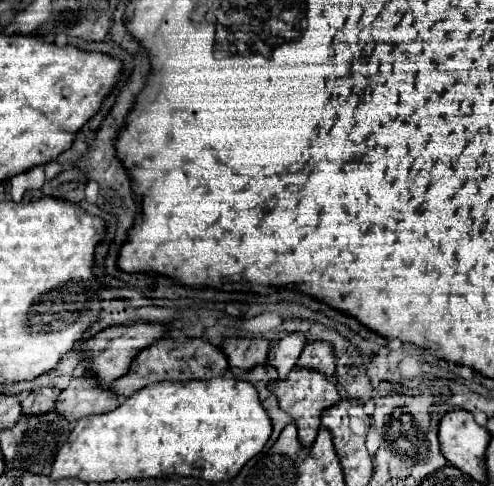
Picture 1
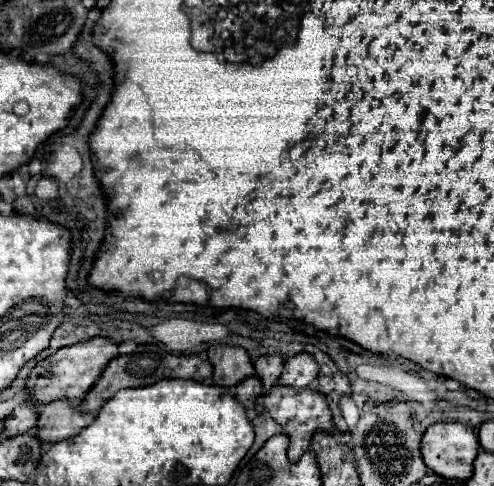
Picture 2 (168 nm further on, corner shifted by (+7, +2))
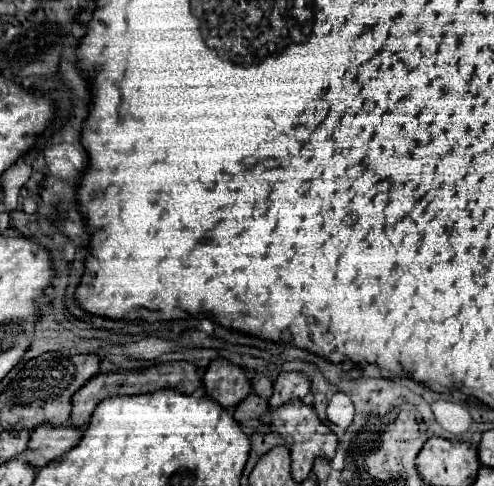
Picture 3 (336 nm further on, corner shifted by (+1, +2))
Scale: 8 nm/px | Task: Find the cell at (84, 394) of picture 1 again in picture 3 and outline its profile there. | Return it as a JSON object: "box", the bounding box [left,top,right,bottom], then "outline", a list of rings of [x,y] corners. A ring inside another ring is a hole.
{"box":[20,426,82,466],"outline":[[[38,426],[38,430],[32,430],[28,448],[20,456],[30,464],[34,462],[34,466],[46,466],[74,448],[80,438],[82,430],[74,426]]]}

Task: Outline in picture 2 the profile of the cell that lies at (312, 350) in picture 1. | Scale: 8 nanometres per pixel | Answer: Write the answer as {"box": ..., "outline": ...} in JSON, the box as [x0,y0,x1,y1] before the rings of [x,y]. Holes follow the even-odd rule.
{"box":[278,354,316,388],"outline":[[[298,354],[284,364],[278,384],[306,388],[316,378],[316,362],[310,354]]]}

